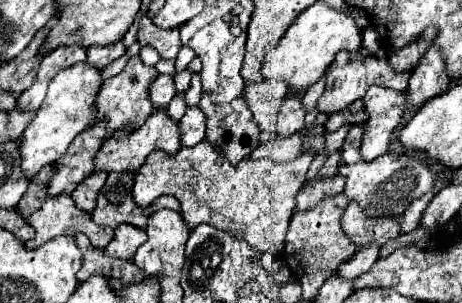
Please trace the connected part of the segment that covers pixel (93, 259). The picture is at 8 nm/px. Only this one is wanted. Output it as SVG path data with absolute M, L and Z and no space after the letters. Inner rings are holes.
M77 233L75 239L85 255L85 263L77 273L77 281L85 281L91 275L109 275L115 279L121 277L121 283L135 283L145 279L145 273L137 265L133 265L135 263L133 259L119 259L107 255L103 249L93 247L89 237L83 233Z

